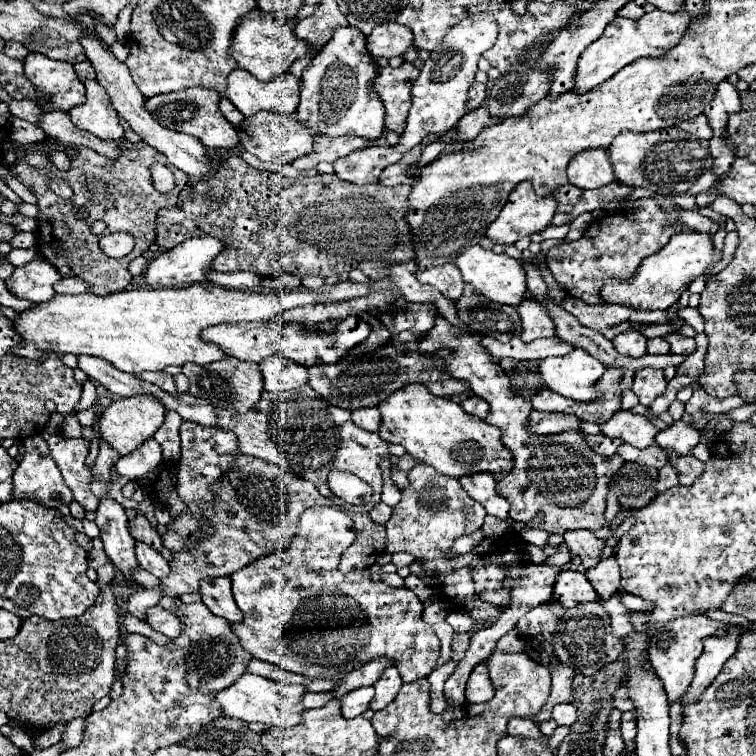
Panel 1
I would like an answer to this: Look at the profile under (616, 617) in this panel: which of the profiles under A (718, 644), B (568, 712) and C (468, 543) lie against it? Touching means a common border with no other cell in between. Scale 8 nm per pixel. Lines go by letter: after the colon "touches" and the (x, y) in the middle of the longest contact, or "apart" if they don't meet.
A: apart
B: apart
C: apart

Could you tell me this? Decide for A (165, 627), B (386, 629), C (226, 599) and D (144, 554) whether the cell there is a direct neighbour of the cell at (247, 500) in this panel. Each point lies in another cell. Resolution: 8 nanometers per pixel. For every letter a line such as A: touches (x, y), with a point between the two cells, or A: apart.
A: touches (147, 609)
B: touches (265, 555)
C: touches (211, 576)
D: touches (169, 572)

